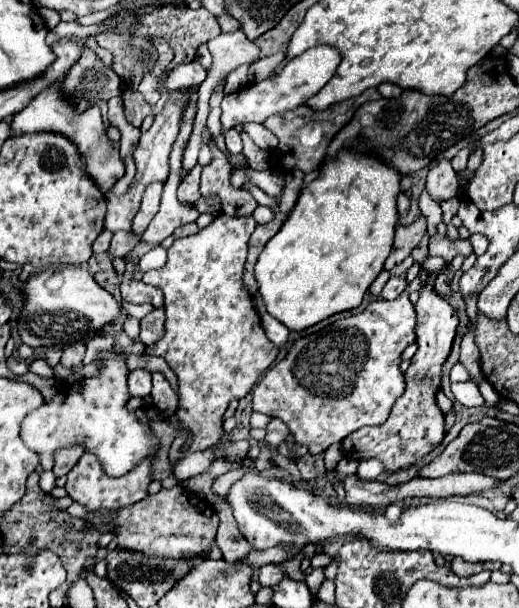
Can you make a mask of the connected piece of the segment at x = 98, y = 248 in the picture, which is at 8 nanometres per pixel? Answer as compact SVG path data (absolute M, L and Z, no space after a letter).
M104 229L98 237L96 237L96 241L94 241L94 253L104 253L104 251L108 251L108 247L110 247L110 239L112 239L112 231L108 231L108 229Z

